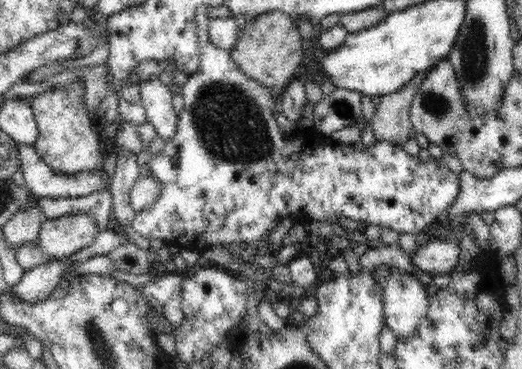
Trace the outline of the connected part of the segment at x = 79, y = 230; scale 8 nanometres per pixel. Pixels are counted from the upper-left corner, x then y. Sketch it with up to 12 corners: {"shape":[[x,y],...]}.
{"shape":[[90,215],[42,223],[36,244],[50,259],[91,245],[99,232]]}

